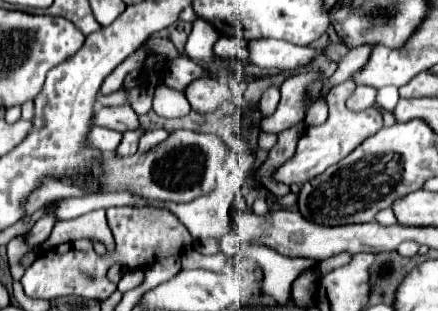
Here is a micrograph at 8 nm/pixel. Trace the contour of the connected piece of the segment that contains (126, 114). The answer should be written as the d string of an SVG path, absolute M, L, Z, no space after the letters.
M121 106L121 108L101 108L101 110L95 112L93 122L99 124L99 126L107 126L111 130L117 130L117 132L143 130L137 114L129 106Z

